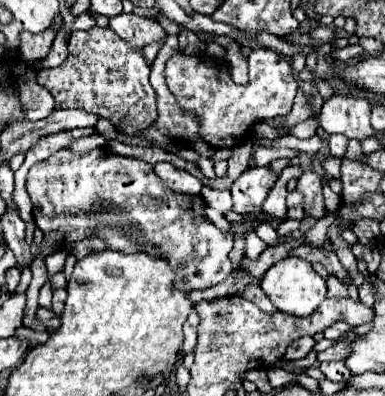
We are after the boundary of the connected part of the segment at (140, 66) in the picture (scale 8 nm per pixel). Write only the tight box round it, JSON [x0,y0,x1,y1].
[38,25,156,131]

